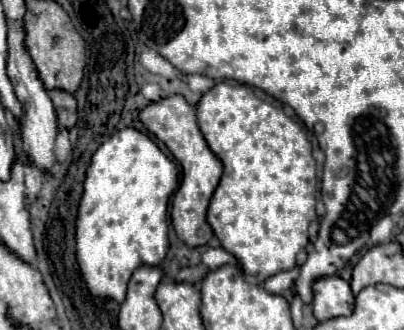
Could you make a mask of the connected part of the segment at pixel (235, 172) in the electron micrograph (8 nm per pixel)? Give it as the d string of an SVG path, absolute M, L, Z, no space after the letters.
M217 83L203 93L197 103L197 123L209 149L223 163L223 177L207 209L207 223L211 225L221 247L241 263L247 281L257 285L279 271L293 269L297 253L309 243L307 229L317 215L313 195L317 191L315 159L305 133L283 113L281 107L261 101L245 85L227 83Z

